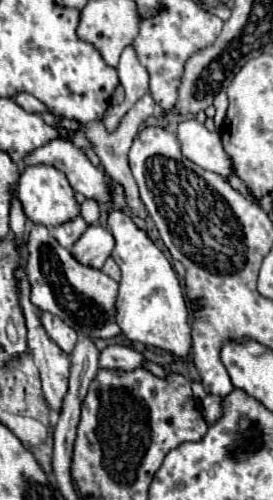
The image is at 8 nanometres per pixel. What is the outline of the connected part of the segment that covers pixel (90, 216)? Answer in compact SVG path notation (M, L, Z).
M85 199L85 203L81 205L81 217L85 219L87 225L93 225L99 219L99 207L97 207L97 203L91 201L91 199Z

